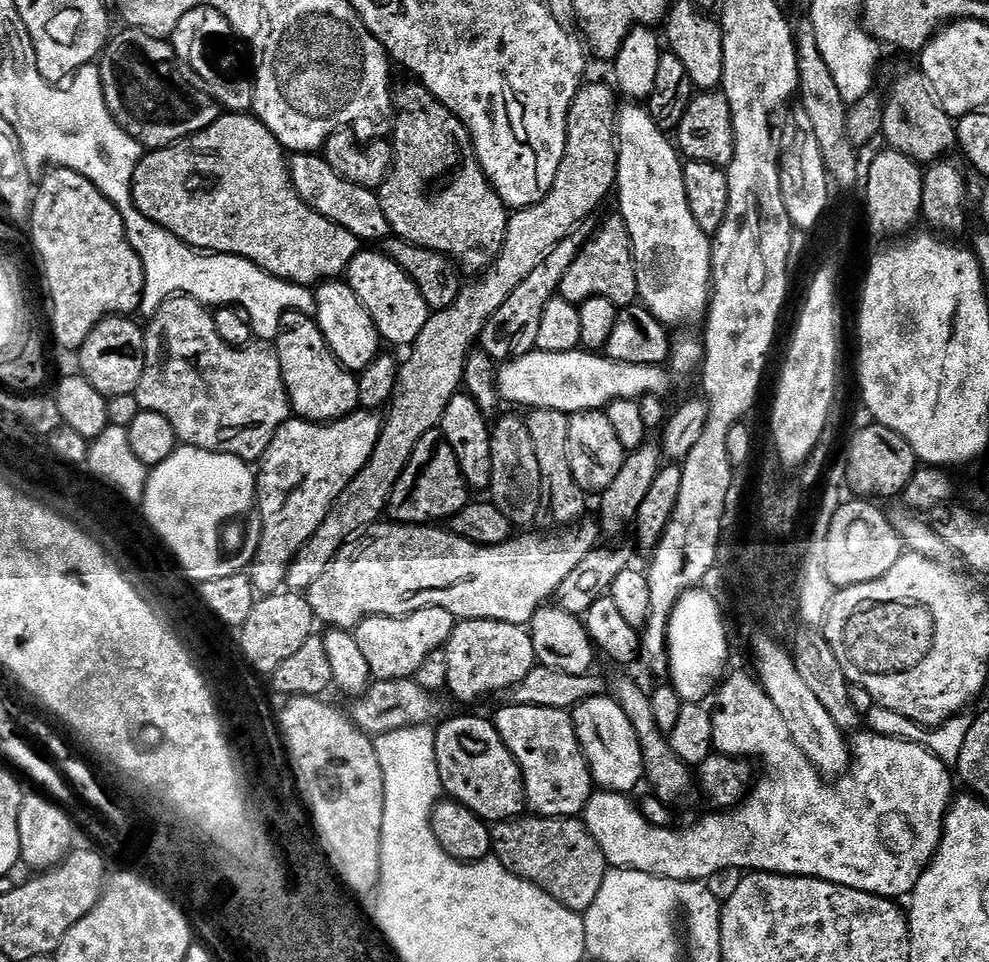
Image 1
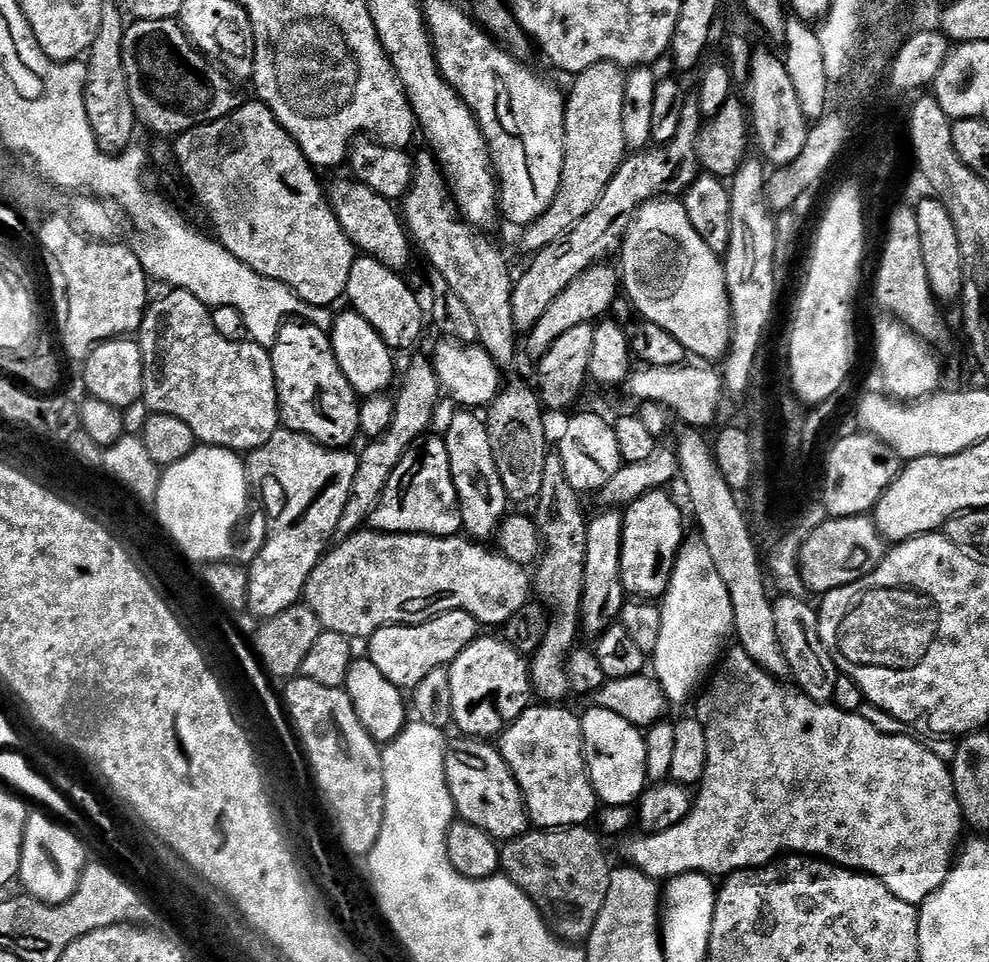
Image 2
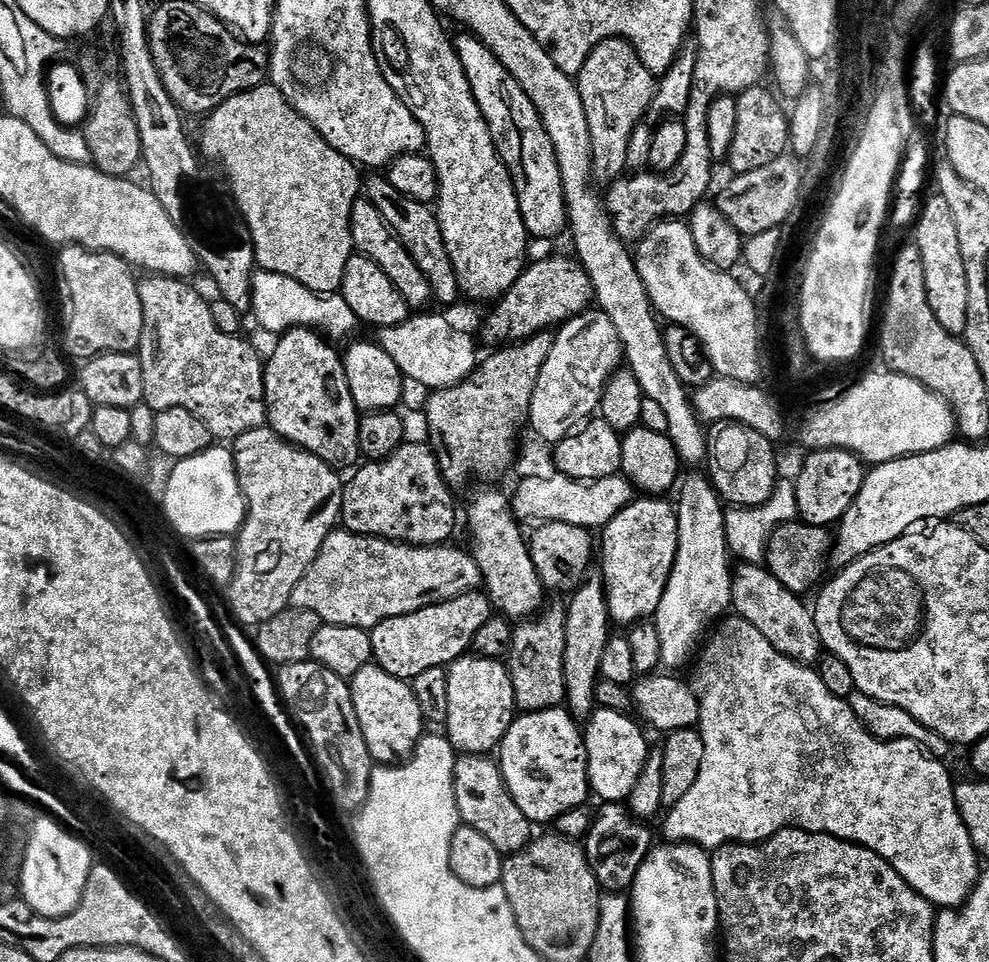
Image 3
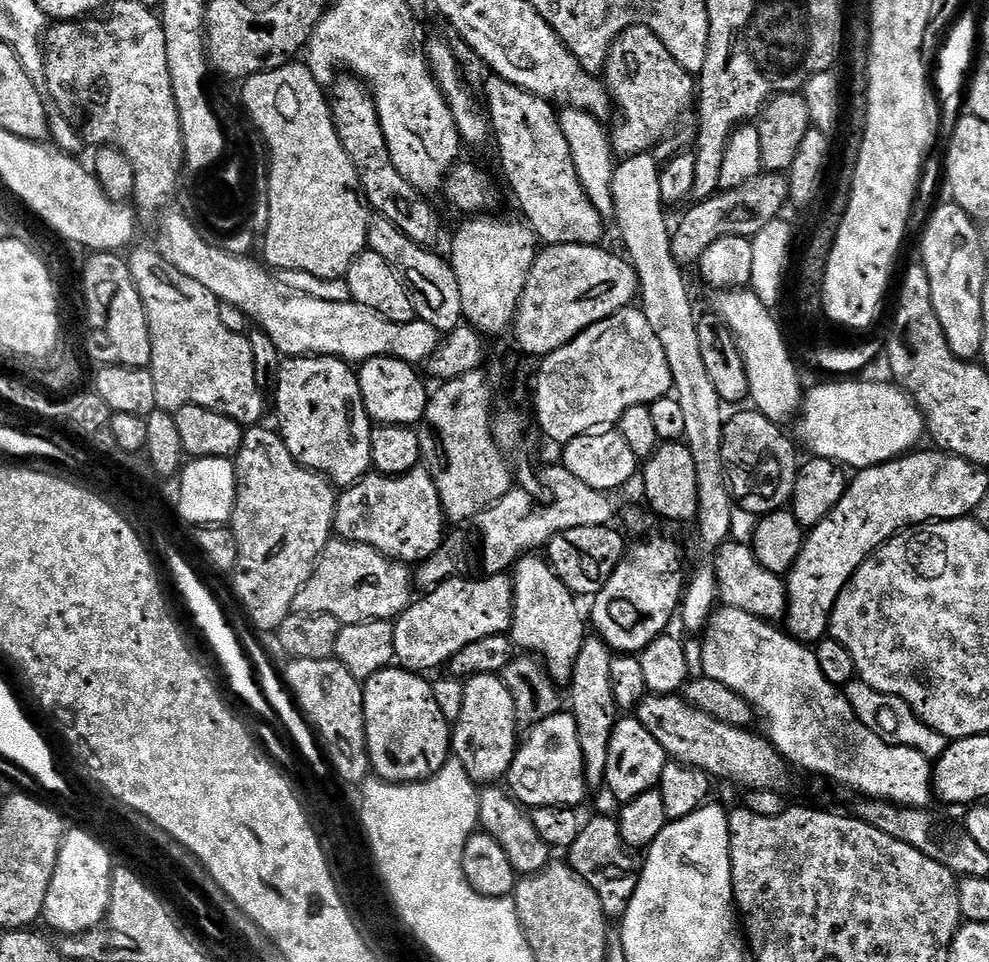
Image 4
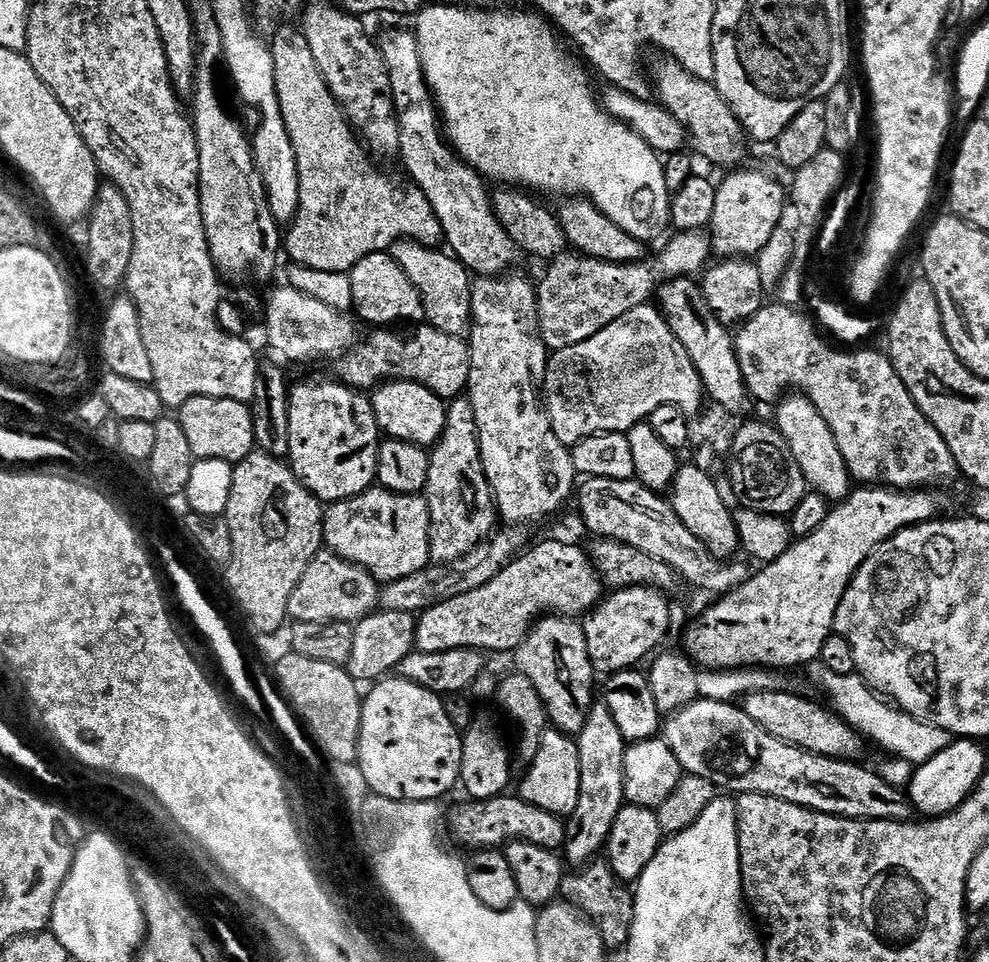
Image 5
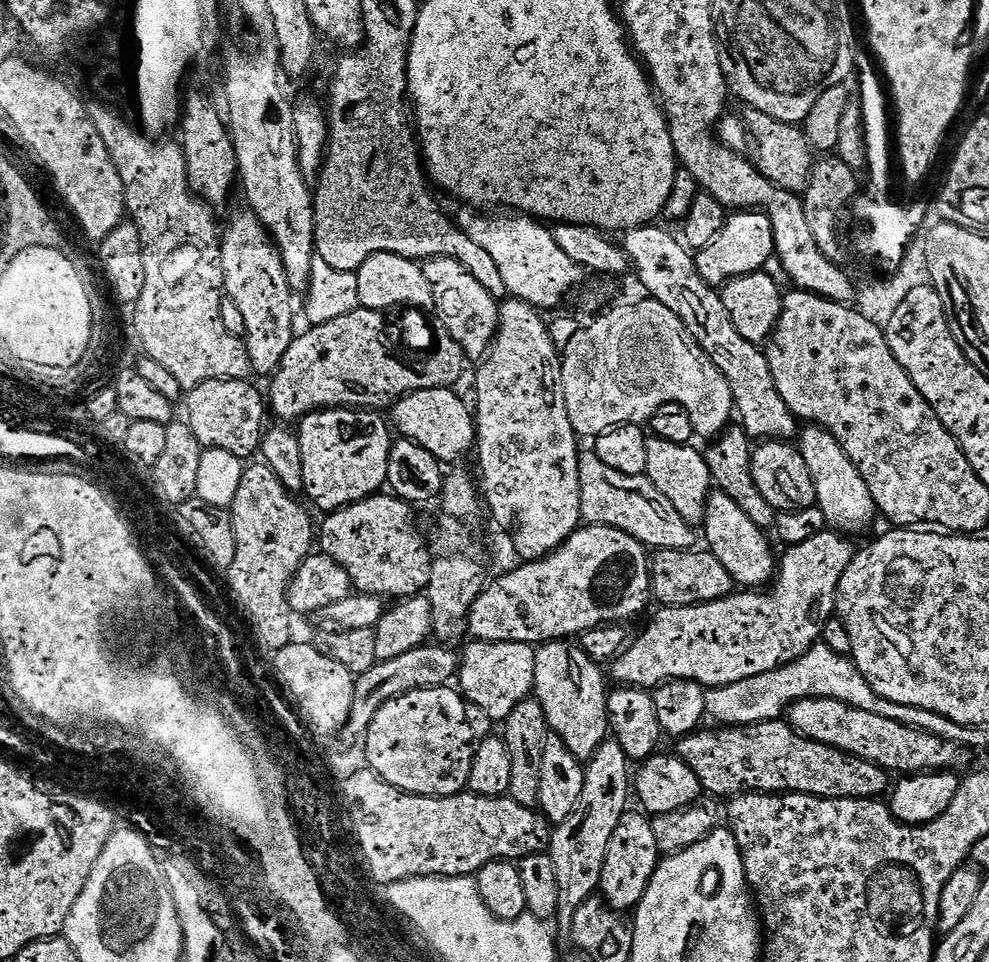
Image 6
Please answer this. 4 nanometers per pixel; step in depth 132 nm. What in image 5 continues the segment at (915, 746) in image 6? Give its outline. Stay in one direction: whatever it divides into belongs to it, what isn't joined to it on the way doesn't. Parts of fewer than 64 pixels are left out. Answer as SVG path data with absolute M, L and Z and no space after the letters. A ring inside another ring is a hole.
M779 687L758 690L743 697L742 700L744 712L750 714L750 718L754 718L754 722L758 722L762 730L766 730L766 734L819 756L833 756L836 760L850 761L860 758L866 747L866 741L846 721L841 720L833 711L826 712L802 696L780 691Z

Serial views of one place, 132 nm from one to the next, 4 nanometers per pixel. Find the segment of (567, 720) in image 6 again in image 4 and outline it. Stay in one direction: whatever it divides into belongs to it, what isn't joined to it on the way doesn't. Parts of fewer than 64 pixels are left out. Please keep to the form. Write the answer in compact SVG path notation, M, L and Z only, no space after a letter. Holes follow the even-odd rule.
M527 554L516 561L512 568L512 624L509 628L513 645L521 651L536 655L543 662L553 681L560 686L572 681L574 662L588 636L586 618L580 614L577 597L557 578L556 572L545 559Z

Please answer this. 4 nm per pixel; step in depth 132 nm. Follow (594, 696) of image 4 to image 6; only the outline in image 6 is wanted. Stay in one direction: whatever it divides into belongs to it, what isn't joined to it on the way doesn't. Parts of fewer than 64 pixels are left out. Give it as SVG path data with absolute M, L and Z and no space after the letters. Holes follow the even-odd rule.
M607 738L598 746L598 750L584 764L584 781L582 782L582 794L578 797L578 806L566 818L566 822L555 825L552 833L552 846L550 855L554 862L554 874L558 877L558 910L556 920L564 927L571 929L574 922L574 913L578 906L586 902L592 896L597 895L602 878L602 862L606 862L606 846L610 846L610 834L614 834L618 822L622 822L624 813L629 811L628 796L630 800L630 761L628 755L618 746L614 738Z

